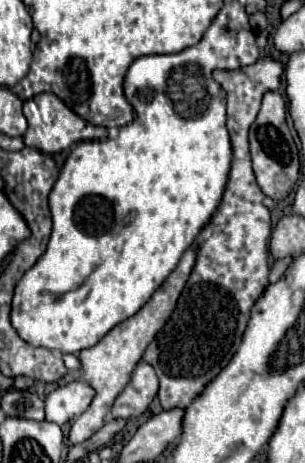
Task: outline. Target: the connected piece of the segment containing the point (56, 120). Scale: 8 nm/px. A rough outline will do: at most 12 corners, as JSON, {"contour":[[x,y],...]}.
{"contour":[[51,92],[25,100],[25,146],[45,154],[107,138]]}

